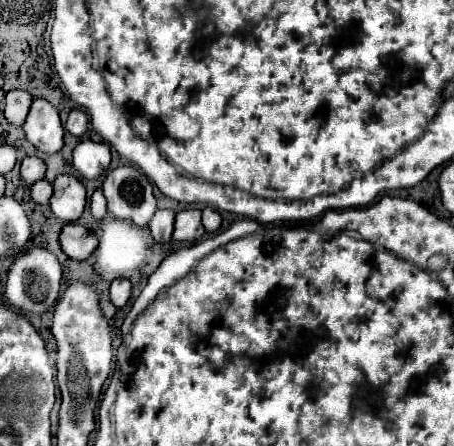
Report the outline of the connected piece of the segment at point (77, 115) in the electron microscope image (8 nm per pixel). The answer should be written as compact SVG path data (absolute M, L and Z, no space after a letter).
M73 109L65 121L65 129L71 133L71 135L85 135L87 133L87 123L89 123L89 117L83 109Z

